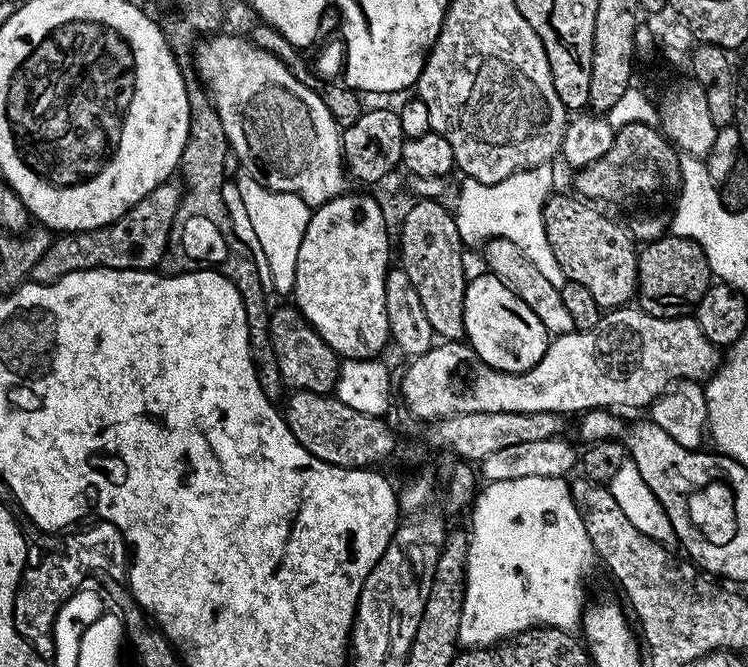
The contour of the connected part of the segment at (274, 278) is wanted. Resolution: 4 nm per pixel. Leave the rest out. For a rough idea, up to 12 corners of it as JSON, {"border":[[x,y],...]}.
{"border":[[247,174],[235,177],[270,265],[291,293],[313,209]]}

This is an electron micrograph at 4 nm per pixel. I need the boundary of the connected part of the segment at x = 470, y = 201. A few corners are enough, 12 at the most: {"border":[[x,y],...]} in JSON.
{"border":[[550,162],[497,184],[461,179],[463,245],[509,240],[549,283],[567,280],[546,239]]}

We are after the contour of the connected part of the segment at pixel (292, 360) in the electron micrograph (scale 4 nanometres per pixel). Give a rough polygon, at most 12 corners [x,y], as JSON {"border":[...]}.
{"border":[[295,306],[268,318],[292,390],[329,395],[341,357]]}

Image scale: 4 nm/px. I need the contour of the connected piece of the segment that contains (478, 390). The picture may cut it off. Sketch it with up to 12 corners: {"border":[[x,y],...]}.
{"border":[[605,311],[530,370],[433,343],[398,380],[423,422],[647,409],[722,352],[691,315]]}

